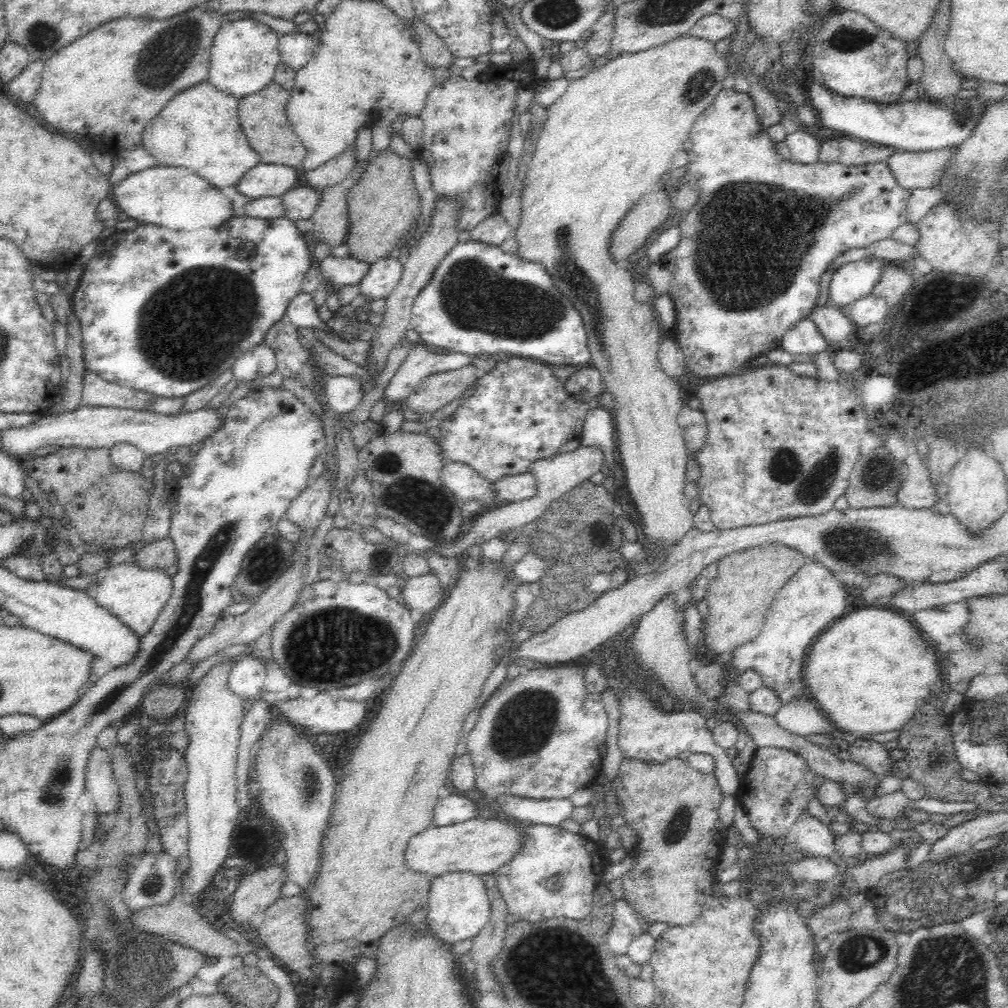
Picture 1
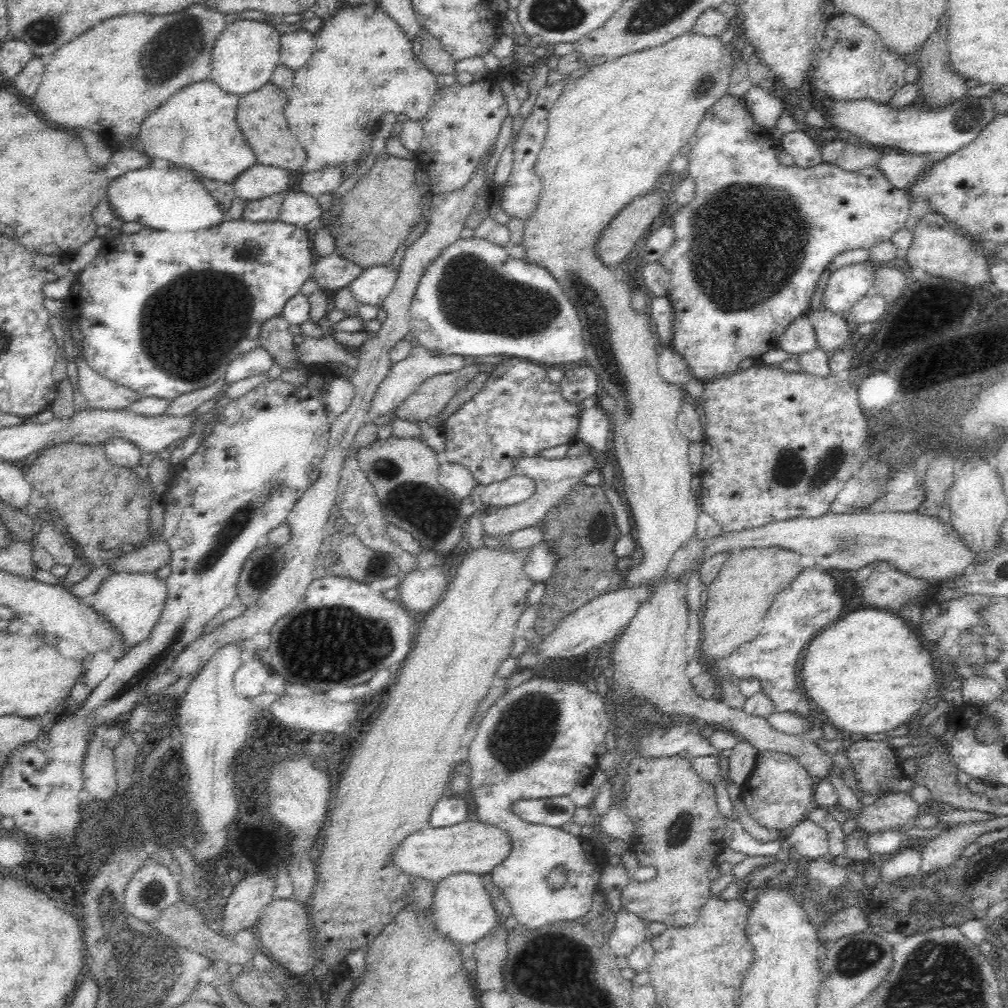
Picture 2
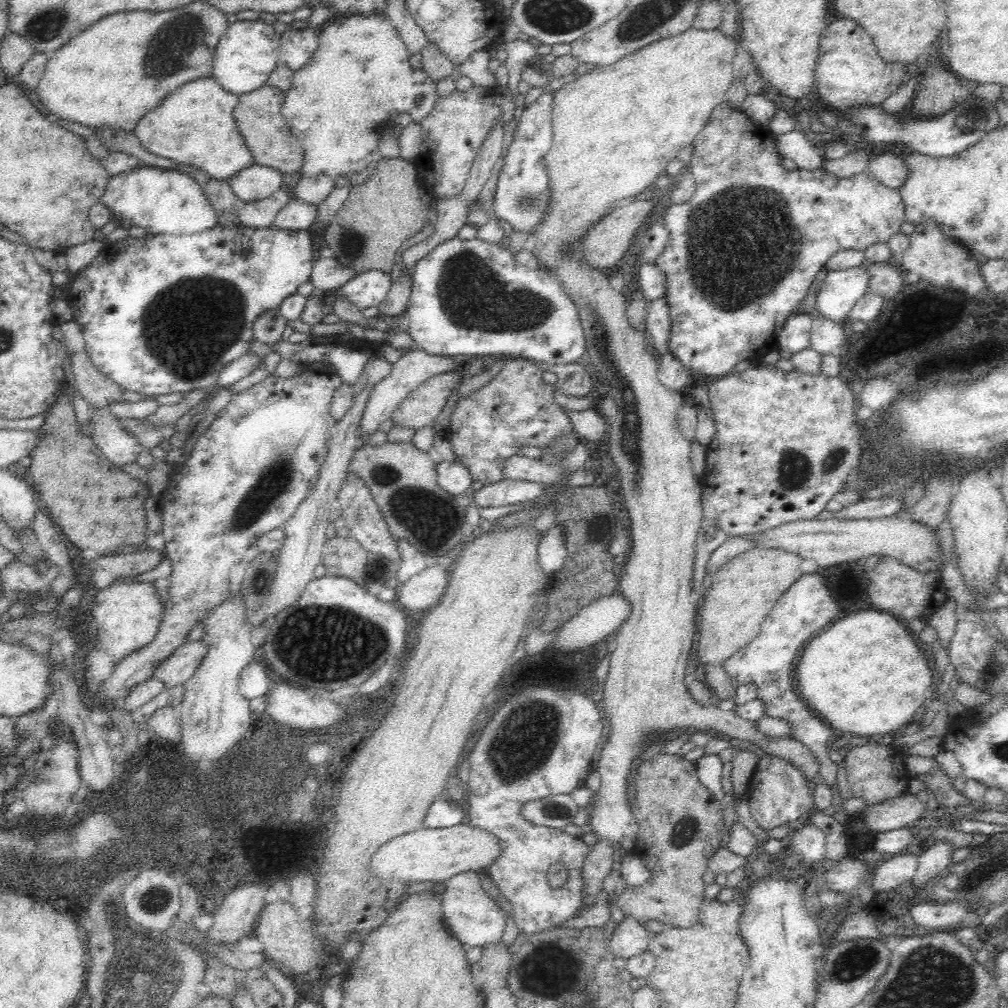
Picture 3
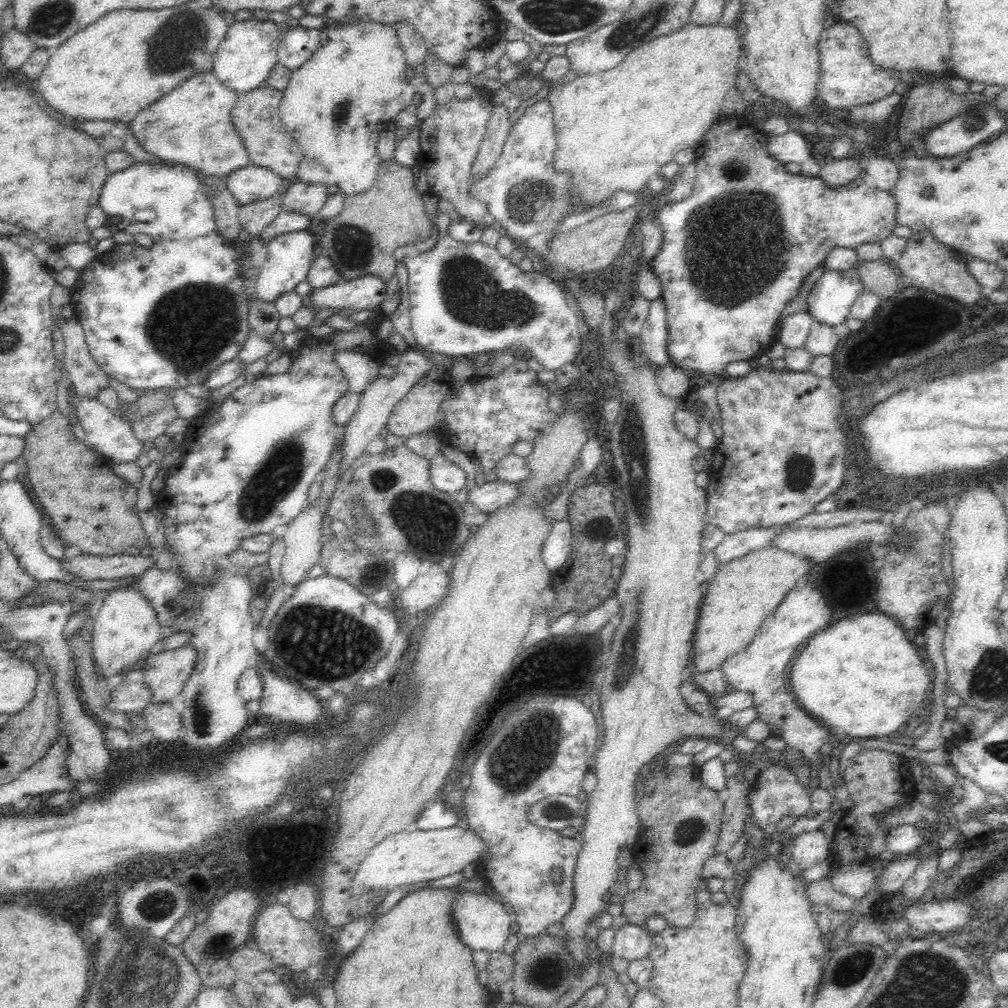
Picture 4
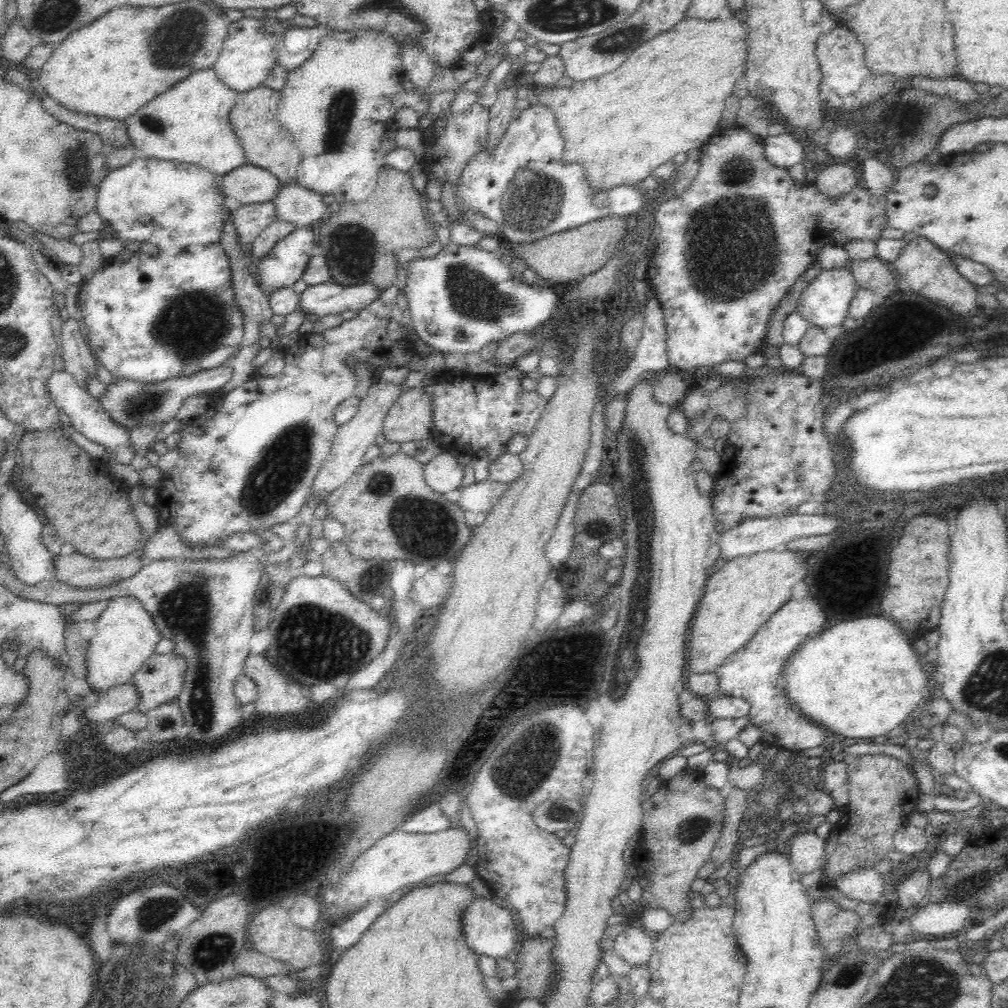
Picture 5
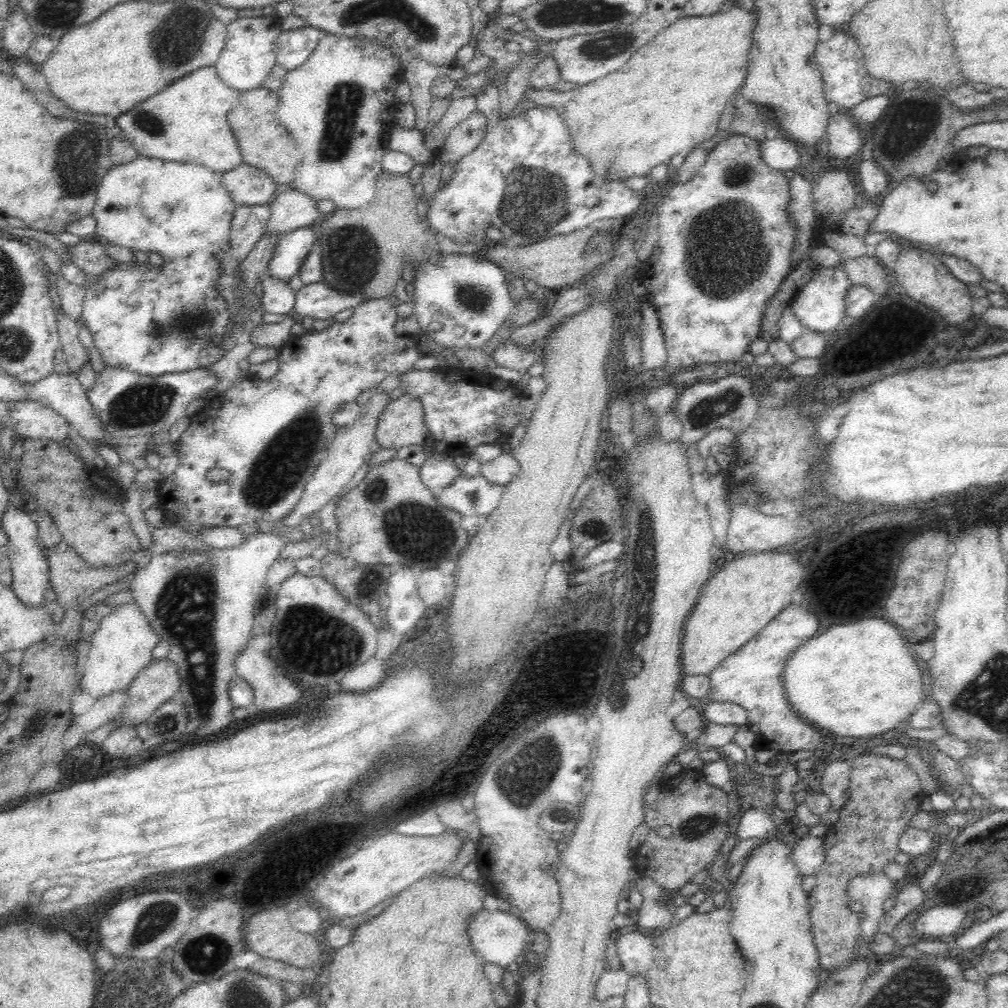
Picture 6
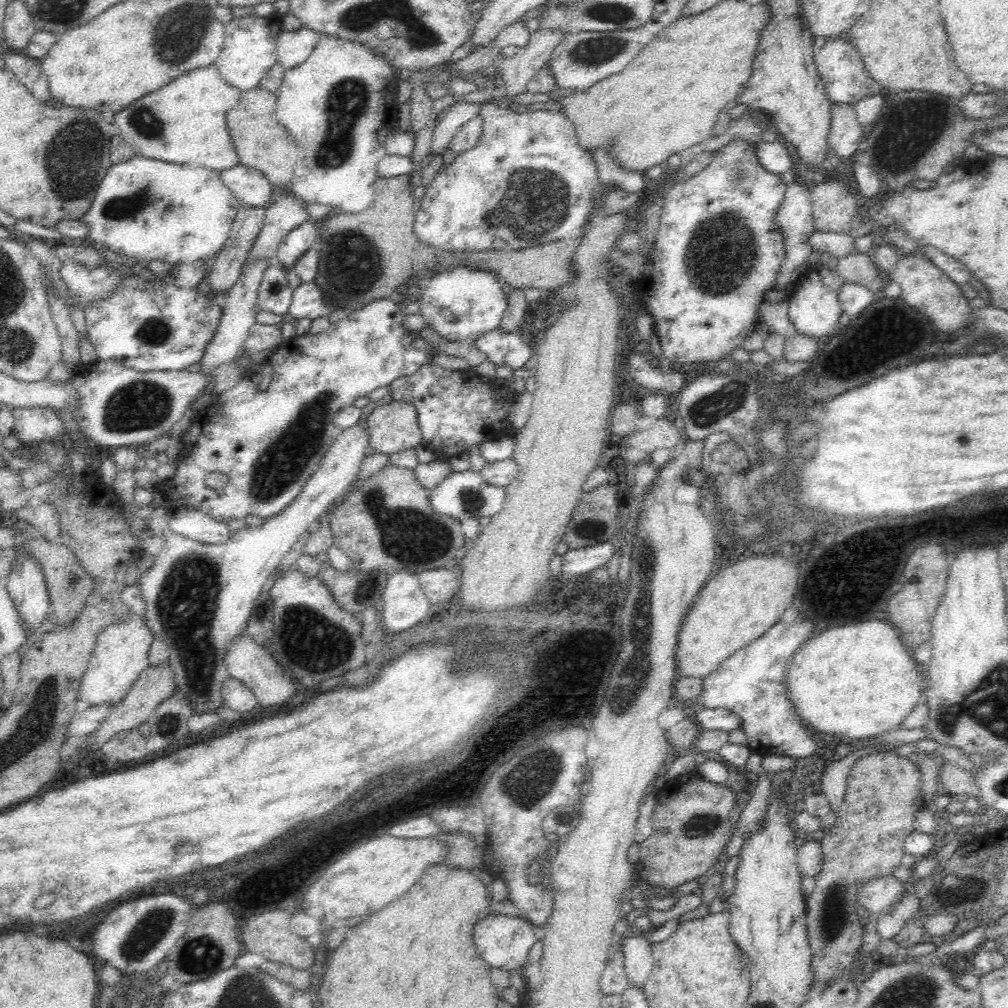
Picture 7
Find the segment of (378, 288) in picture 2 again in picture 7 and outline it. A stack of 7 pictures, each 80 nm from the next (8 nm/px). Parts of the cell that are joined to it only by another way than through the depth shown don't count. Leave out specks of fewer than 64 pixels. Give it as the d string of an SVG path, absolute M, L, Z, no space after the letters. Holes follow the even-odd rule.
M314 281L300 283L293 289L292 300L284 317L297 321L301 318L313 319L316 316L328 316L334 307L326 303L326 299L328 298L324 298L320 287L316 287Z

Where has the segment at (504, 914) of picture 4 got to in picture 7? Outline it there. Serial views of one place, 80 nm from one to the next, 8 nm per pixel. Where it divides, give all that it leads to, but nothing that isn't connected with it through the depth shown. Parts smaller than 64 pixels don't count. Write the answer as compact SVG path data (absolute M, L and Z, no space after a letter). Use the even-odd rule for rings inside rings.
M488 915L474 926L473 941L482 956L484 964L490 968L500 969L507 973L515 971L517 974L526 968L530 949L537 943L540 937L539 930L523 915Z

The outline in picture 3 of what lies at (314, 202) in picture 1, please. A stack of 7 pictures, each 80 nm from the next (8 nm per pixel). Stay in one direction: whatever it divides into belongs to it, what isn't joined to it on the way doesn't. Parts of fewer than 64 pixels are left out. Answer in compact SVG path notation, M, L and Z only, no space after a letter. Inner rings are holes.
M290 198L270 224L274 229L310 231L316 218L316 205Z

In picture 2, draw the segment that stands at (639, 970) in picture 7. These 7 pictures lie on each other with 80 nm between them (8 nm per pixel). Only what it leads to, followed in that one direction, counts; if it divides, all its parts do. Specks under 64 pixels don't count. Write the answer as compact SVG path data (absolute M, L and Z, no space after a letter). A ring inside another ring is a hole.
M621 909L616 916L615 927L609 933L609 946L619 958L627 957L632 949L635 949L642 941L648 940L648 932L645 929L645 922L634 913Z

